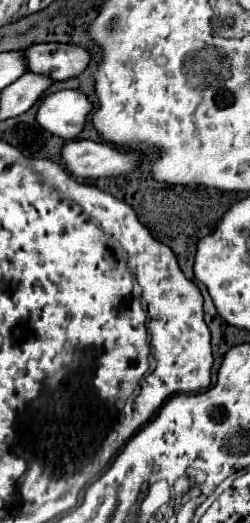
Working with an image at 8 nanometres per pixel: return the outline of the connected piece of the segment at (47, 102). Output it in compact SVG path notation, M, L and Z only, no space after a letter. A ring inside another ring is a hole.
M57 91L43 97L37 109L37 123L63 139L75 139L91 113L91 101L79 91Z

